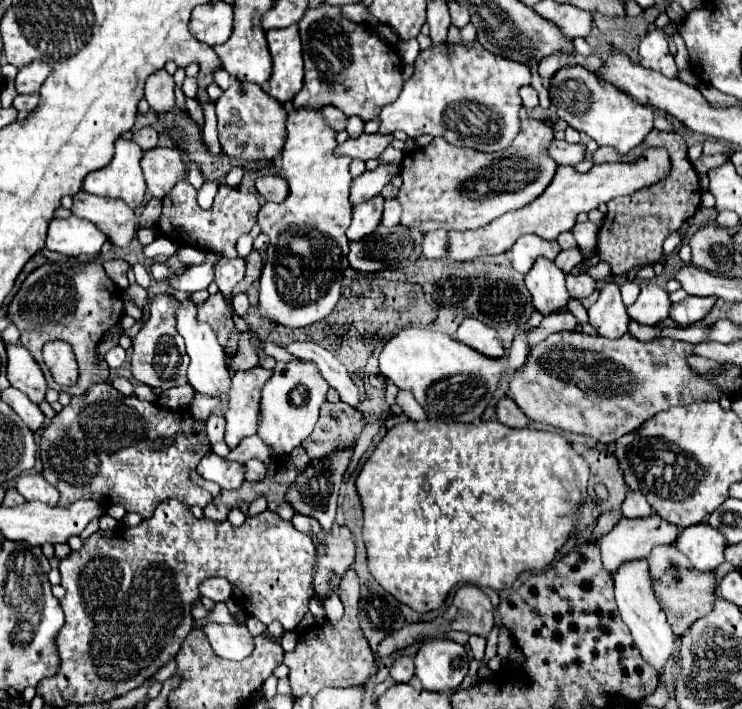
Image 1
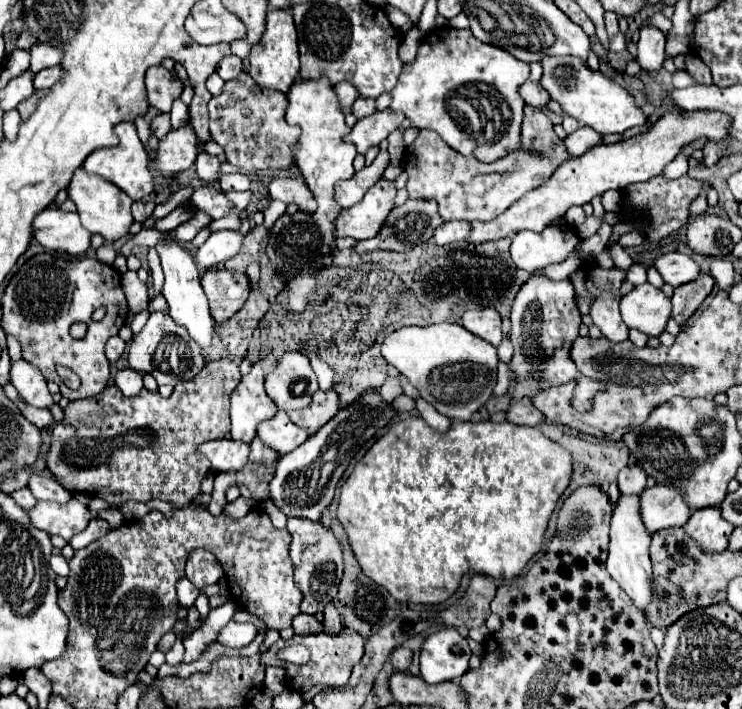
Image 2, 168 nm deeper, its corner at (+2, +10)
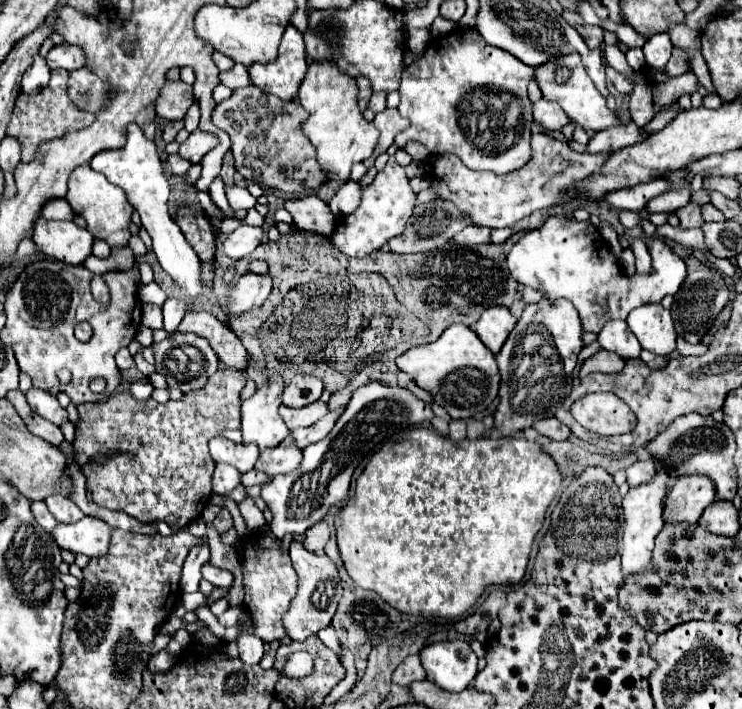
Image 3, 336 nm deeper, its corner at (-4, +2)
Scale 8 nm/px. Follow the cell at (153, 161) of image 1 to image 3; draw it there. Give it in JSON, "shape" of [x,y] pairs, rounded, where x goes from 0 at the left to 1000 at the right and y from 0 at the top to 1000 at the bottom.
{"shape":[[[264,182],[261,188],[256,188],[256,193],[243,205],[240,210],[240,219],[256,230],[270,230],[272,221],[288,210],[294,205],[294,196],[291,190],[286,188],[275,188],[270,182]]]}

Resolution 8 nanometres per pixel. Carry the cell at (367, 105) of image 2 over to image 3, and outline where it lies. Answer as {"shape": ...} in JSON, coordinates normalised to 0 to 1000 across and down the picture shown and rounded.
{"shape":[[[504,131],[499,137],[499,145],[496,145],[496,154],[501,159],[515,159],[520,154],[520,131]]]}

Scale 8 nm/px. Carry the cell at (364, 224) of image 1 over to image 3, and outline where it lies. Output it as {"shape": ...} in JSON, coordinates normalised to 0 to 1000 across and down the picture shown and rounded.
{"shape":[[[526,221],[520,236],[507,247],[507,252],[488,267],[485,292],[474,303],[461,306],[456,312],[445,340],[464,360],[491,362],[493,357],[501,357],[515,346],[520,346],[523,337],[542,329],[555,295],[558,295],[558,269],[550,261],[544,238],[534,230],[531,221]]]}

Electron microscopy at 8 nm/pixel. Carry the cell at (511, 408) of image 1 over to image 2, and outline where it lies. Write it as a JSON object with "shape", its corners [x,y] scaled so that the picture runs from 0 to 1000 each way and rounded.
{"shape":[[[706,560],[704,566],[687,571],[682,591],[685,591],[687,597],[695,597],[695,599],[714,599],[714,602],[730,599],[730,597],[736,594],[733,583],[728,583],[725,577],[720,577],[720,568],[717,568],[712,560]]]}

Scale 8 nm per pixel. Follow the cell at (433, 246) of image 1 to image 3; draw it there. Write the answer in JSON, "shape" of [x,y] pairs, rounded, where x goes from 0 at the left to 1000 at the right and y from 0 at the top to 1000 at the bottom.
{"shape":[[[628,320],[625,326],[620,326],[617,331],[612,331],[612,343],[623,346],[623,348],[639,348],[639,346],[650,346],[660,340],[660,323],[655,320]]]}

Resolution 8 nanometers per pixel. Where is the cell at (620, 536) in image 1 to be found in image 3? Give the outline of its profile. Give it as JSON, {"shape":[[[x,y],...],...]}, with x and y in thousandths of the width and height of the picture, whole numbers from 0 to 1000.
{"shape":[[[914,673],[895,701],[895,738],[938,740],[957,709],[962,709],[962,681],[954,673]]]}

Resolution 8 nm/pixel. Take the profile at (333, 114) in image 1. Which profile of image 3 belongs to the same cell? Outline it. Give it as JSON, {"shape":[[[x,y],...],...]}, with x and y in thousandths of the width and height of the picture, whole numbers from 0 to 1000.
{"shape":[[[482,109],[482,111],[480,111],[480,120],[482,120],[482,148],[485,148],[485,154],[491,157],[493,148],[496,148],[496,140],[499,140],[499,134],[501,134],[499,114],[493,114],[493,109]]]}

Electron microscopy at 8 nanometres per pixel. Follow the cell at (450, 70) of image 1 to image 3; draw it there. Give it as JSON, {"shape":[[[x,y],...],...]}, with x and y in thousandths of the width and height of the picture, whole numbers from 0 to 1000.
{"shape":[[[617,41],[601,52],[580,58],[566,86],[547,94],[539,117],[539,162],[553,168],[553,179],[534,193],[534,205],[544,207],[550,199],[566,199],[580,216],[615,216],[628,236],[642,241],[663,241],[671,247],[706,236],[717,221],[714,176],[717,154],[712,140],[712,117],[720,97],[698,86],[693,78],[655,63],[642,41]]]}

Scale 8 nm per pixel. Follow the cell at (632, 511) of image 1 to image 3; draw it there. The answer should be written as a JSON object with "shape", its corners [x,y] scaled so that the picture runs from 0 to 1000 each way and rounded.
{"shape":[[[868,647],[868,650],[857,650],[854,656],[849,656],[844,661],[844,673],[846,673],[846,684],[849,690],[873,681],[879,673],[884,670],[884,659],[881,659],[881,647]]]}

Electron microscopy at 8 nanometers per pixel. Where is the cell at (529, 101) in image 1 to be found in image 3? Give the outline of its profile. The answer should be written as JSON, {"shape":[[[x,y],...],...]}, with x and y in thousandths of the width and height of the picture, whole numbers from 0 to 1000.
{"shape":[[[728,140],[720,145],[720,171],[741,185],[757,182],[763,173],[768,173],[763,159],[752,154],[747,142],[736,142],[736,140]]]}

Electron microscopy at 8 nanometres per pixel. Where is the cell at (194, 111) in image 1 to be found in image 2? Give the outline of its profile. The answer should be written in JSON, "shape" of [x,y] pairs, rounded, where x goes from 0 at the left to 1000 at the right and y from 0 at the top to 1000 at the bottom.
{"shape":[[[270,210],[267,224],[264,224],[264,244],[267,244],[270,255],[291,258],[296,252],[296,224],[286,221],[286,219],[278,219]]]}

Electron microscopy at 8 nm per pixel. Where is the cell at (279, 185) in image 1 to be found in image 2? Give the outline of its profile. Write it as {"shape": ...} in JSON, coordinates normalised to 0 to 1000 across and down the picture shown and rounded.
{"shape":[[[372,250],[364,255],[361,267],[364,267],[364,278],[367,281],[377,281],[385,289],[396,286],[402,289],[404,298],[410,300],[423,300],[426,295],[426,283],[420,278],[420,272],[415,272],[412,267],[415,261],[410,261],[410,252],[391,252],[391,250]]]}

